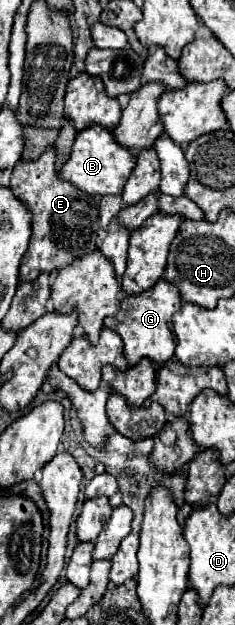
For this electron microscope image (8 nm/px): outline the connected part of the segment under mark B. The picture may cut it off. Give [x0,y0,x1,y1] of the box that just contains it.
[59,126,135,196]

